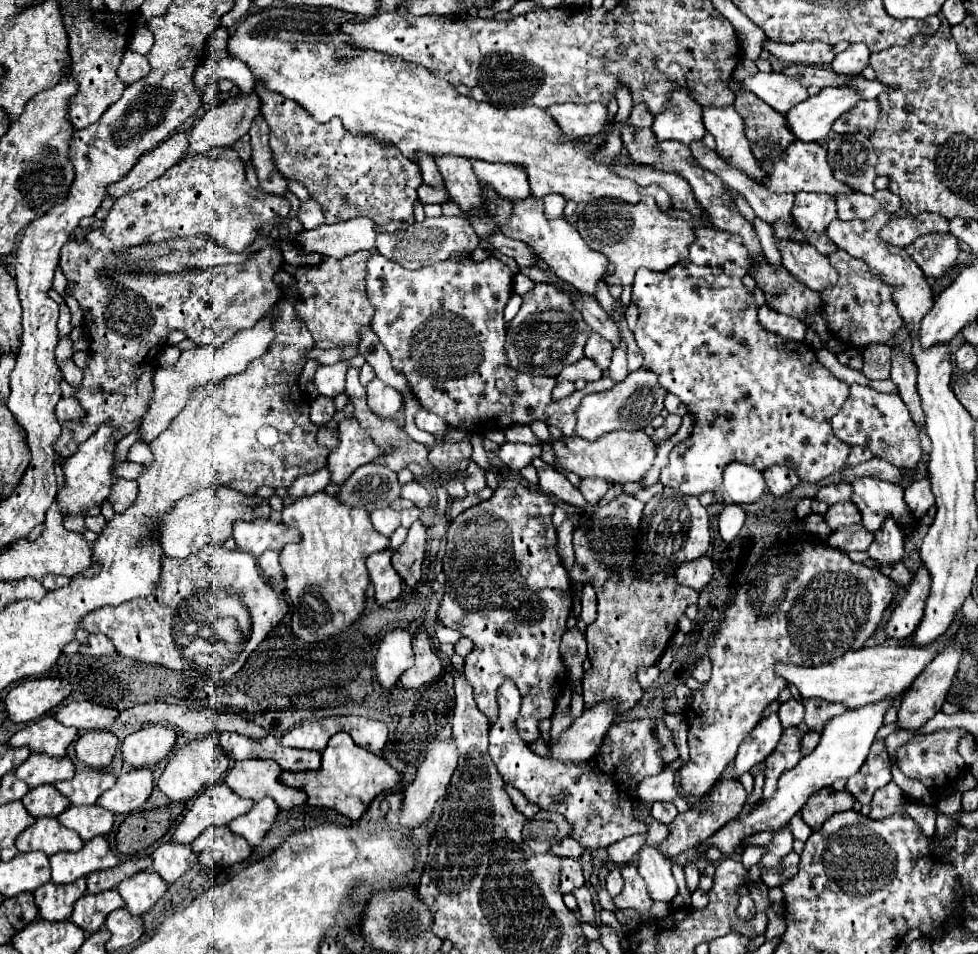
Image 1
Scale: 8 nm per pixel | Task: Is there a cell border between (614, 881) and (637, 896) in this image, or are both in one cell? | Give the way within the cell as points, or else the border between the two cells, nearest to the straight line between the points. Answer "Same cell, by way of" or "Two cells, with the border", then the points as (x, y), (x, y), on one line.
Two cells, with the border (613, 899), (619, 897), (619, 894), (621, 894), (621, 892), (623, 891), (624, 880), (620, 871), (620, 867)

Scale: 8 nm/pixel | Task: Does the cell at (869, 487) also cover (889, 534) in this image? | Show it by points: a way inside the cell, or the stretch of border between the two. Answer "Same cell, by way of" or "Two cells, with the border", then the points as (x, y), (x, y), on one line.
Two cells, with the border (874, 533), (878, 532), (880, 527), (883, 527), (883, 524), (889, 518), (892, 518), (900, 525), (905, 534)

